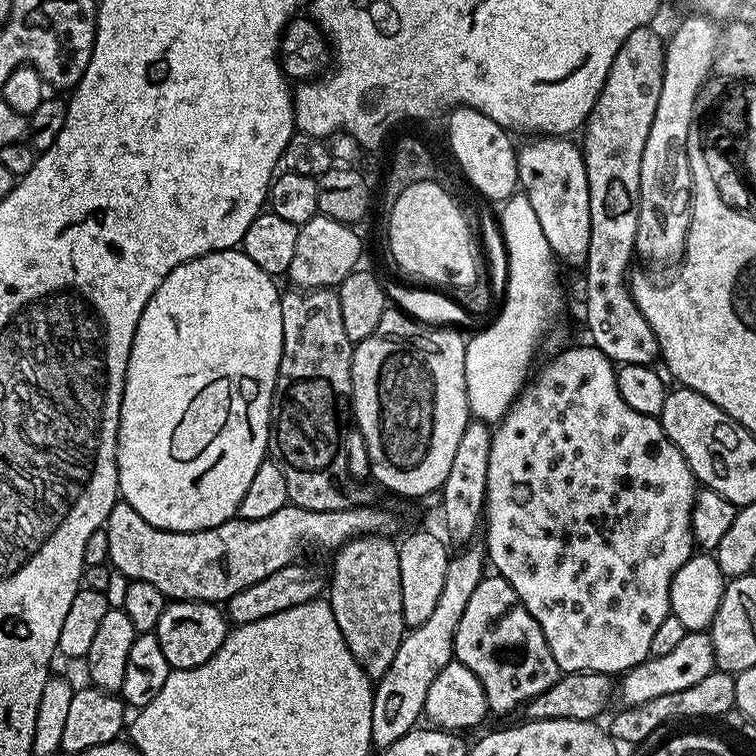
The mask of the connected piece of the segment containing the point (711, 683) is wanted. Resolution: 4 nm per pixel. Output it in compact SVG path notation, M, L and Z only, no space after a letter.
M713 670L710 674L706 674L706 678L702 678L702 682L697 682L687 690L674 690L674 694L662 694L662 698L650 698L650 702L621 707L619 709L621 712L612 720L610 735L621 745L640 744L643 740L650 739L652 732L658 731L663 724L668 724L671 720L704 720L707 716L724 716L728 711L731 713L736 707L735 681L733 673Z

